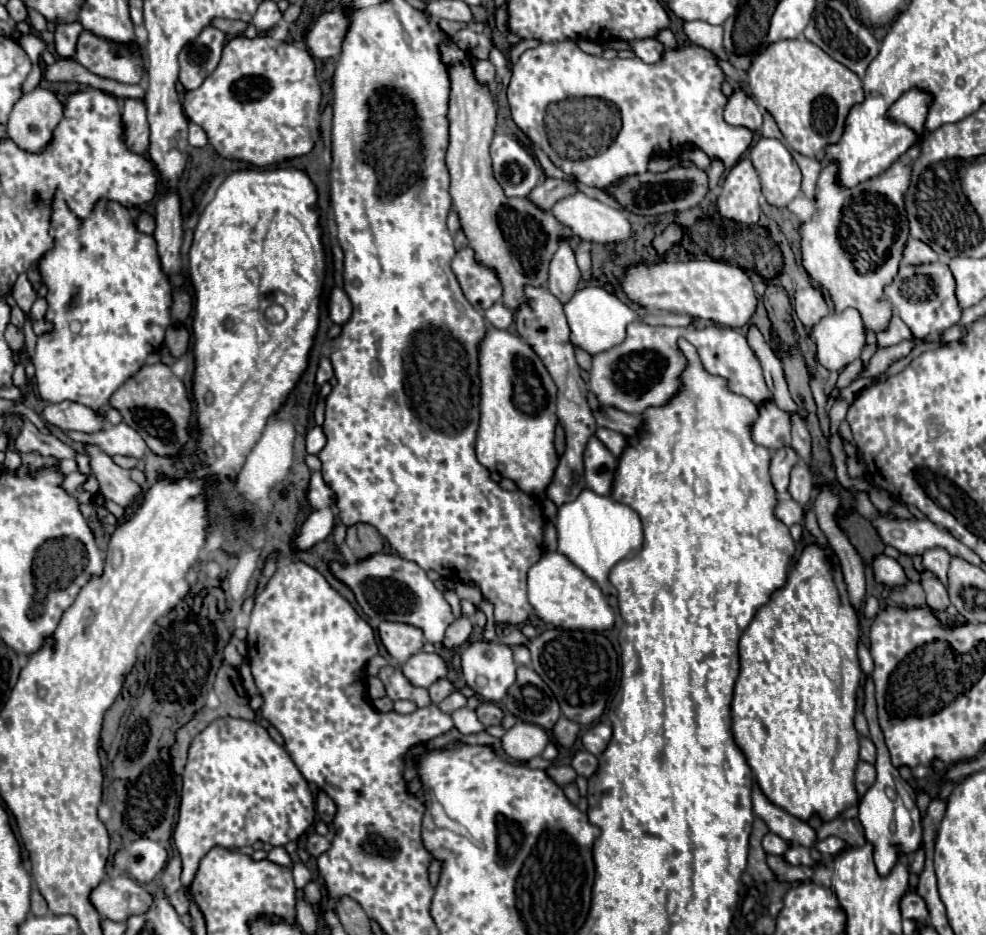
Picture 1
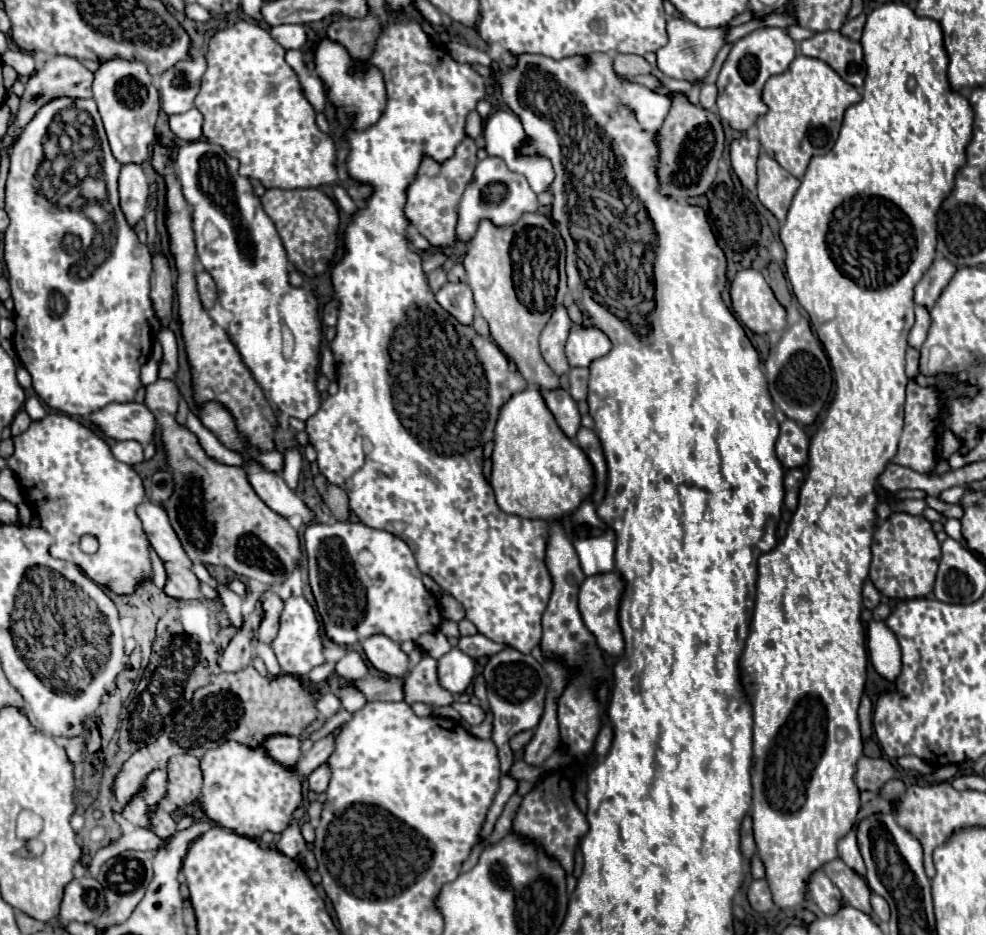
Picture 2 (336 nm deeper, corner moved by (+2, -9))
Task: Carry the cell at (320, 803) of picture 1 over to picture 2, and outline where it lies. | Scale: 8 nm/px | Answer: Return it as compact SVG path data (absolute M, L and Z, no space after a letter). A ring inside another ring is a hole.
M328 762L320 764L320 766L308 776L310 790L314 790L314 792L318 792L318 794L328 788L328 782L330 782L330 766L328 766Z

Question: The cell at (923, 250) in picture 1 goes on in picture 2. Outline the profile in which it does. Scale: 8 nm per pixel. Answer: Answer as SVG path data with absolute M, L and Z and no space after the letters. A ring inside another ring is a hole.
M936 258L932 262L930 270L924 274L924 278L916 284L914 302L930 310L934 306L936 298L942 294L942 290L952 280L954 272L956 272L956 266L952 266L952 262L948 262L946 258Z

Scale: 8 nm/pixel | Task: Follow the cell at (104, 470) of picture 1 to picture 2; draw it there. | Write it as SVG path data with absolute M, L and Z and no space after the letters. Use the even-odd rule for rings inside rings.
M142 502L138 506L138 516L144 524L144 532L152 544L152 548L156 550L156 554L160 556L164 568L166 568L166 584L164 584L164 594L170 596L170 598L176 598L176 600L196 600L196 598L202 598L202 592L200 592L200 580L196 578L196 574L192 572L192 566L194 562L188 558L188 554L184 552L184 548L180 546L180 540L176 538L176 532L172 530L170 522L168 522L168 514L166 510L160 506L160 504L152 504L152 502Z

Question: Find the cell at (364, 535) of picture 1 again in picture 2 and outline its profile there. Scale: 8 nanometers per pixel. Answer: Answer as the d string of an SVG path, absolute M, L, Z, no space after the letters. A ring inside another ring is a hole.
M322 474L314 478L314 486L318 488L322 500L336 516L336 520L348 520L348 496L344 494L344 490L340 490L340 486L332 486Z

